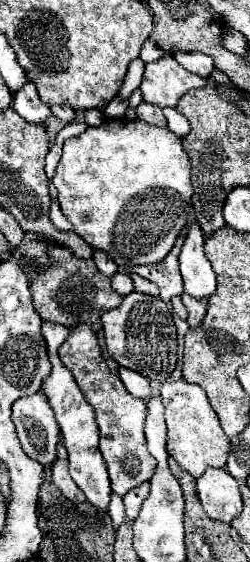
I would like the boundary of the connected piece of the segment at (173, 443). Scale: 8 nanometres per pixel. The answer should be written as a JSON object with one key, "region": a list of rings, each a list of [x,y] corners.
{"region":[[[184,380],[164,382],[160,388],[160,396],[166,408],[166,424],[168,424],[168,454],[180,464],[182,470],[198,478],[206,468],[224,468],[228,460],[230,440],[226,438],[216,412],[212,410],[206,392]]]}

